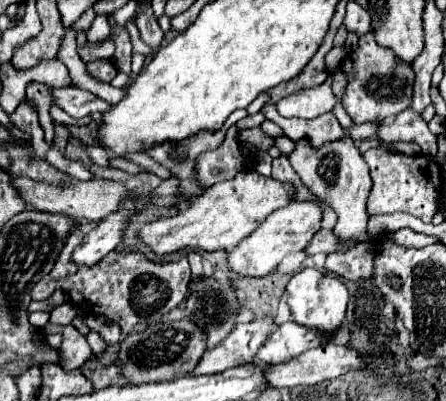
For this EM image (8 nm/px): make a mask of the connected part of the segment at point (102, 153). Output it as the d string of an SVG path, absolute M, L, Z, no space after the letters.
M87 146L85 150L89 152L89 156L91 156L91 160L93 160L95 164L99 164L99 166L109 166L111 152L107 152L107 150L103 150L103 148L95 148L95 146Z

